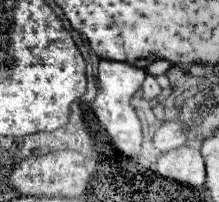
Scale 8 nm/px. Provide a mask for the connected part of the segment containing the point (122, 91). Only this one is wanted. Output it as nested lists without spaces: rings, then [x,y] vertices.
[[[101,60],[99,62],[99,74],[97,74],[97,96],[91,104],[99,124],[107,130],[109,138],[117,146],[119,152],[123,152],[129,158],[135,158],[141,150],[141,122],[131,106],[133,94],[143,86],[145,70],[135,68],[125,62],[113,62],[113,60]]]

